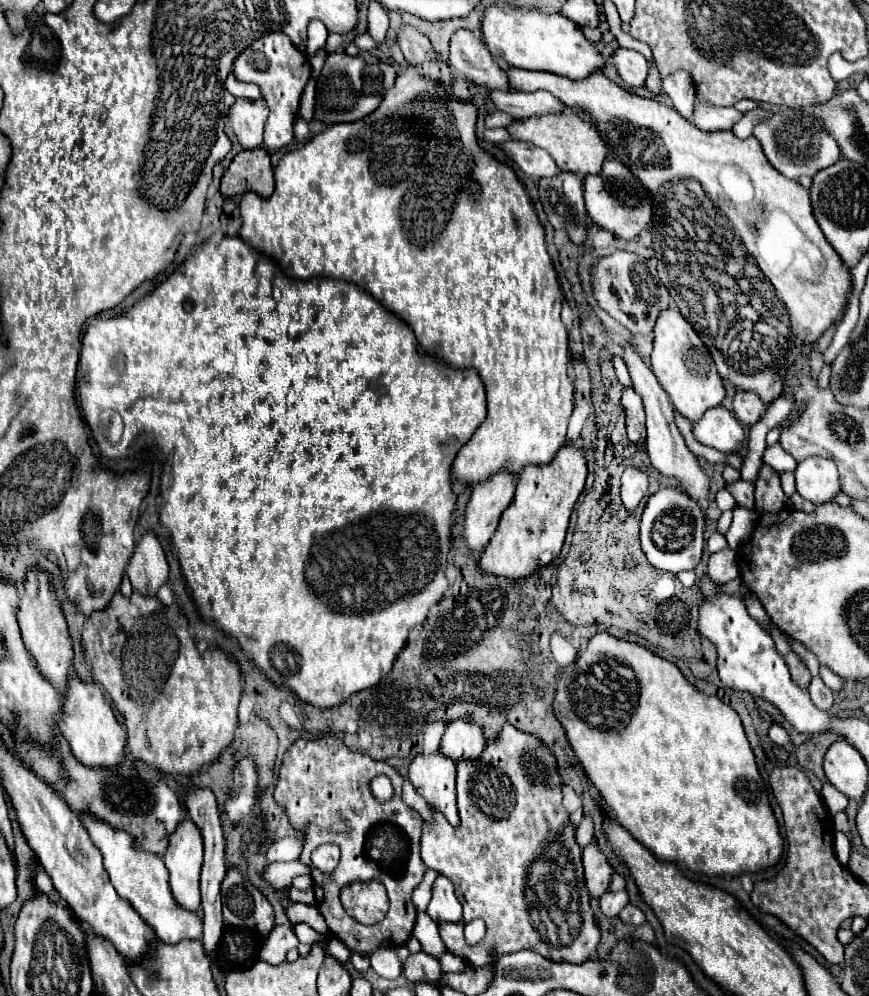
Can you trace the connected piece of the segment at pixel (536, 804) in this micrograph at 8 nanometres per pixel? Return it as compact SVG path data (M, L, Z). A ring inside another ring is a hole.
M504 723L498 737L484 747L482 757L462 759L456 763L456 769L460 825L452 827L434 809L434 823L424 821L422 827L420 855L426 867L454 883L454 893L464 907L464 921L482 919L486 923L486 937L476 945L468 945L462 925L440 923L438 931L446 949L474 967L486 965L490 951L500 957L502 953L532 949L550 961L562 961L566 959L564 955L570 955L570 963L584 963L594 957L600 943L600 927L584 885L582 849L576 843L574 825L562 805L562 779L554 753L532 733ZM526 891L536 891L536 895L526 897Z

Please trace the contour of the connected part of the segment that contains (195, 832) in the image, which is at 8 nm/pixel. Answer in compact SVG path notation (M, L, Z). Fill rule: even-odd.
M186 817L180 821L176 831L168 839L168 849L164 853L166 869L170 871L170 889L174 899L188 911L200 909L200 869L202 869L202 835L200 829Z

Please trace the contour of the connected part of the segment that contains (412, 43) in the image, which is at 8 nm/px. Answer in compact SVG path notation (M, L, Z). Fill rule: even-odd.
M400 25L398 31L396 31L396 39L398 39L398 47L404 53L408 65L412 65L412 67L420 67L426 55L438 57L432 51L432 45L430 45L428 37L412 25Z

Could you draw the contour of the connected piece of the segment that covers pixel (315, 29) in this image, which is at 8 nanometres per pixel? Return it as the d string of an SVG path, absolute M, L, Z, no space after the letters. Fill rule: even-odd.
M318 19L310 21L310 25L308 25L308 43L306 43L308 45L308 55L314 49L324 47L326 45L326 39L328 39L328 29L324 27L324 23L318 21Z

